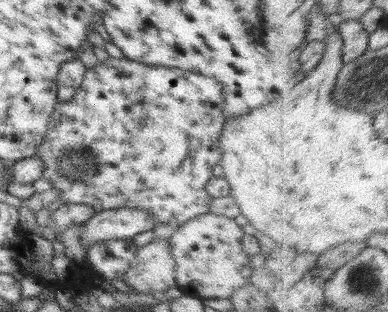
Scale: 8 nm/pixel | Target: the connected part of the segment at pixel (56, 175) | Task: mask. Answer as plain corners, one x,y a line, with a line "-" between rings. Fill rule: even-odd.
109,57
107,61
98,62
91,69
83,69
84,79
71,100
59,100
51,113
47,134
37,149
36,156
44,164
42,178
51,181
52,188
61,190
59,199
68,204
86,204
96,213
118,209
136,208
146,210
154,218
155,226
169,224
173,228
185,225
192,218
205,214
210,210
212,197
206,191
206,184
213,177
213,166
221,160
219,148
219,135
224,125
224,86
217,79
194,73
192,70
167,68
162,66
148,65
129,59
117,59

